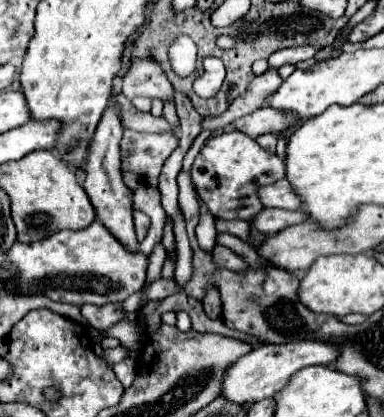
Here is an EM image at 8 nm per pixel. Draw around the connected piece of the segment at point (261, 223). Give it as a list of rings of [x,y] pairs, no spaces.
[[[263,208],[263,212],[259,212],[259,216],[255,216],[255,220],[251,220],[251,226],[257,228],[261,234],[271,236],[287,226],[305,222],[307,216],[305,212],[289,212],[289,210],[279,210],[279,208]]]

